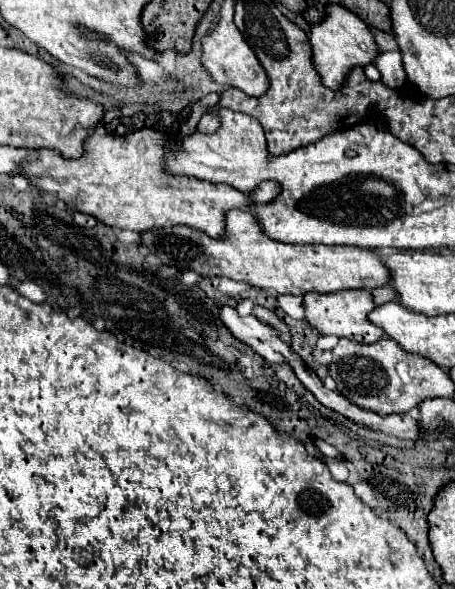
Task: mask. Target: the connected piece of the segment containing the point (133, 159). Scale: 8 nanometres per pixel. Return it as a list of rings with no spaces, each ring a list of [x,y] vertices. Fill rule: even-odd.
[[[140,128],[128,136],[90,134],[84,142],[84,154],[76,160],[64,160],[54,150],[36,150],[34,160],[22,160],[18,172],[32,180],[46,194],[56,194],[72,212],[94,216],[110,228],[134,232],[160,228],[166,222],[186,224],[220,238],[224,232],[224,214],[232,208],[248,208],[250,202],[270,202],[278,196],[276,182],[262,182],[252,198],[228,184],[210,184],[198,178],[168,176],[162,168],[164,138],[152,128]]]

